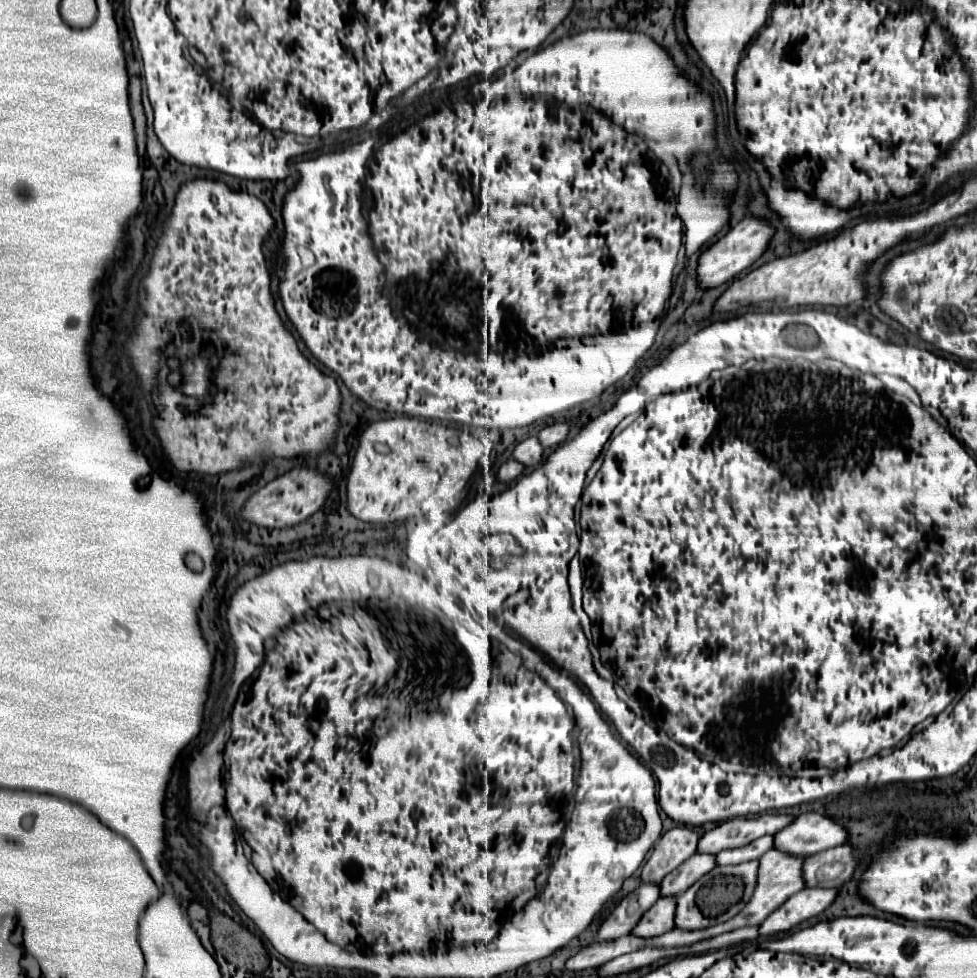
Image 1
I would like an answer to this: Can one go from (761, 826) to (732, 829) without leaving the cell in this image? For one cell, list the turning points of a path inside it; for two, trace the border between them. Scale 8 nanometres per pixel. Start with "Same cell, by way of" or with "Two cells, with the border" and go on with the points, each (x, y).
Same cell, by way of (741, 824)

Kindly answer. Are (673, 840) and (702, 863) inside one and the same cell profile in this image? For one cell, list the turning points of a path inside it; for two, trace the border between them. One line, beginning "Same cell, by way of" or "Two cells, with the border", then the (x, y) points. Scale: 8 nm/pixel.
Two cells, with the border (658, 884), (663, 881), (663, 878), (667, 877), (667, 874), (673, 872), (675, 868), (678, 868), (696, 853)

